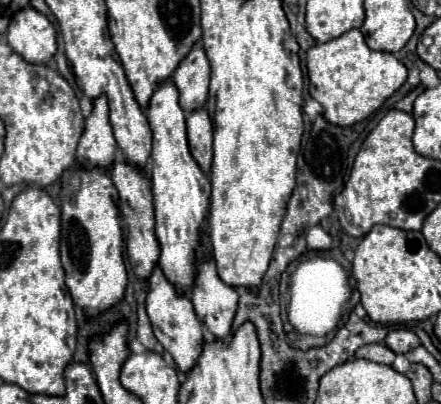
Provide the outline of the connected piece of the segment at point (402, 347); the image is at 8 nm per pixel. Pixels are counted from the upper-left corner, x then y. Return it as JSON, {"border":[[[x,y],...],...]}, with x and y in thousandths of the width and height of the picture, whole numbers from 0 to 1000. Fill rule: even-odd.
{"border":[[[898,814],[898,819],[884,819],[871,839],[875,859],[884,859],[893,874],[925,874],[930,864],[948,859],[952,844],[943,834],[943,824],[925,819],[925,814]]]}

